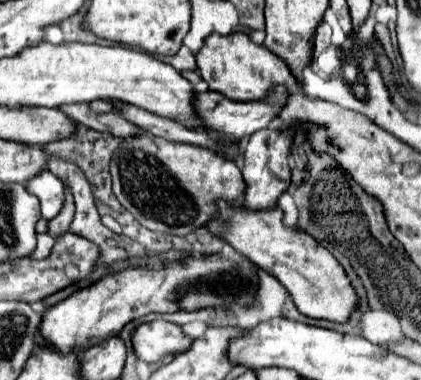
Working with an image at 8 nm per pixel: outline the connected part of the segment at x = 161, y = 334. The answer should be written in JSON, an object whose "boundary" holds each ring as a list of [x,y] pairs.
{"boundary":[[[153,320],[133,330],[131,344],[139,360],[153,364],[169,352],[187,350],[191,346],[191,338],[187,338],[177,324],[165,320]]]}

